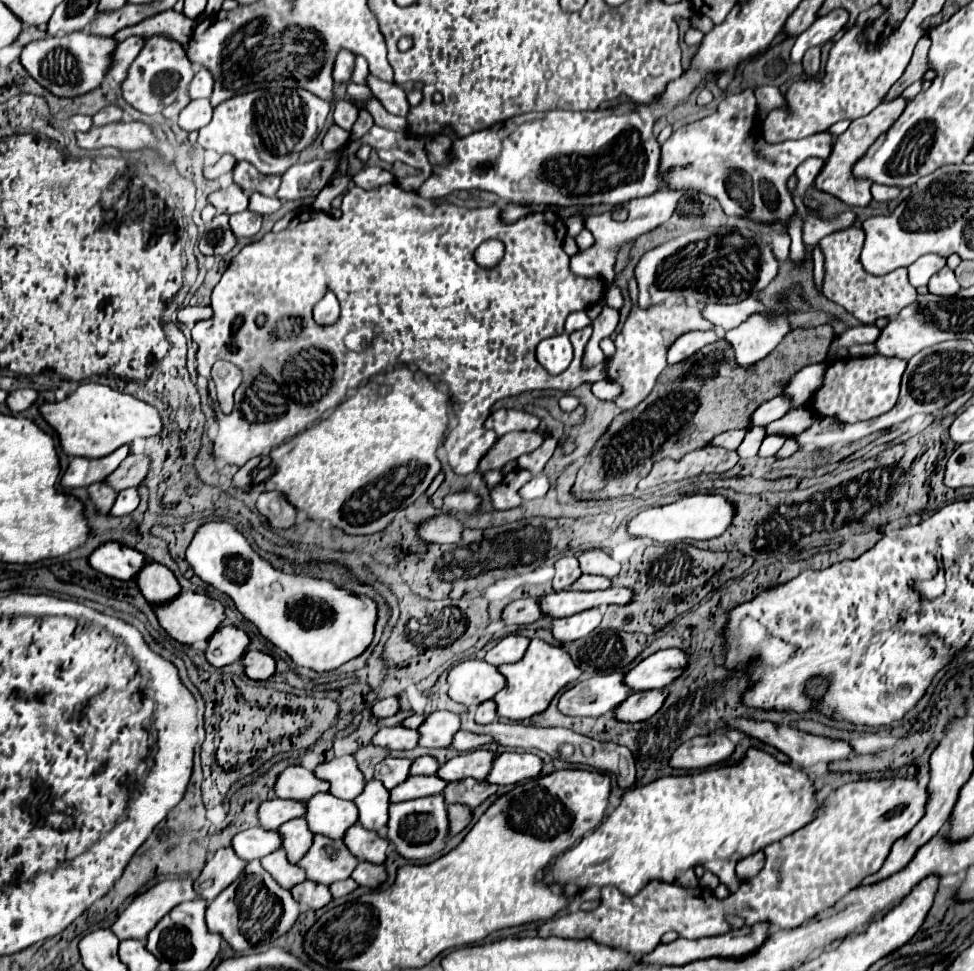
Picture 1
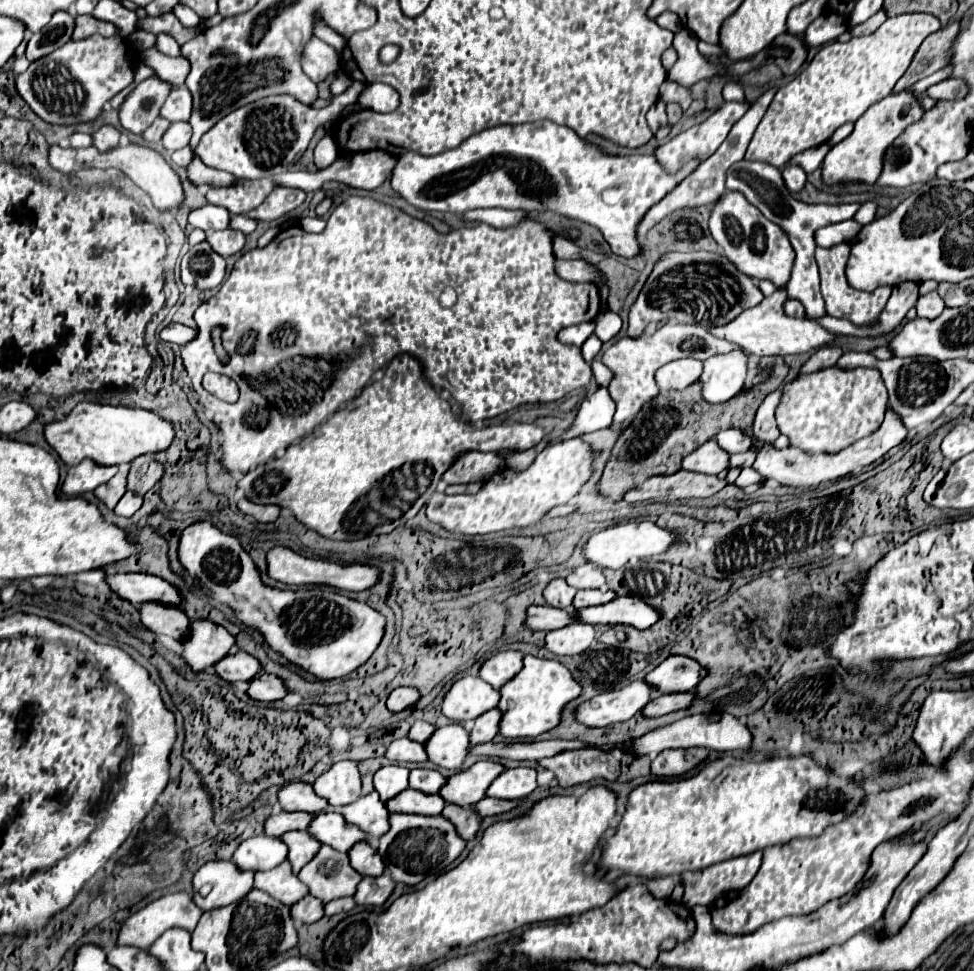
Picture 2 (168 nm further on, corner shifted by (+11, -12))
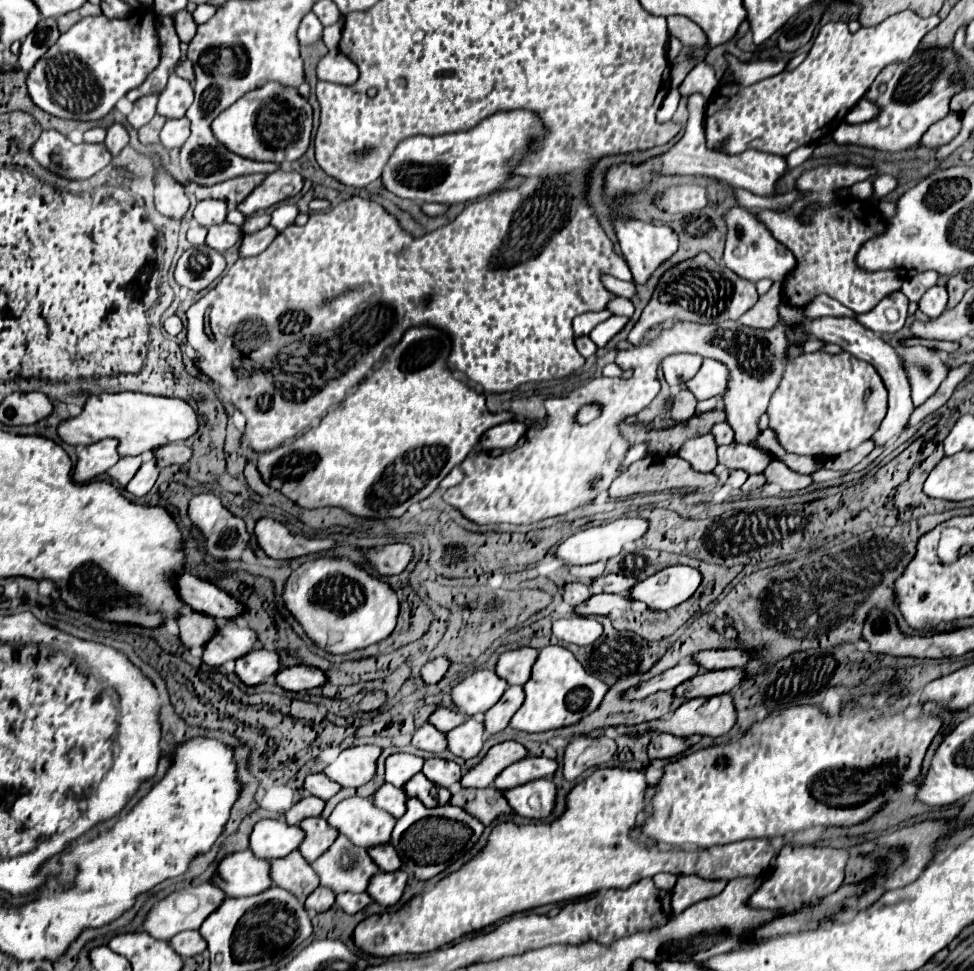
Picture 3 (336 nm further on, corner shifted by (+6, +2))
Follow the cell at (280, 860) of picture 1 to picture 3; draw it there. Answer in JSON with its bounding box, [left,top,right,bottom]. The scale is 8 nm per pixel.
[270,850,318,902]

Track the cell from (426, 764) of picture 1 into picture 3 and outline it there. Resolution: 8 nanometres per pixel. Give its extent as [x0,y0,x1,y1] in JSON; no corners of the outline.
[422,758,462,788]

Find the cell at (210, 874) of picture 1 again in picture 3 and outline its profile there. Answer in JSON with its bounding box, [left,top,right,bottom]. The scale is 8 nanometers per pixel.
[211,850,270,896]

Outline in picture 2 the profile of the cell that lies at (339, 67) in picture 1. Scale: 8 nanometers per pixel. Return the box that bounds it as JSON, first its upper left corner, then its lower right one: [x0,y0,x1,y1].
[301,36,339,82]

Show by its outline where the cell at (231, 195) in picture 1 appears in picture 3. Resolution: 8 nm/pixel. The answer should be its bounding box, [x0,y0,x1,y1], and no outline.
[194,200,228,226]

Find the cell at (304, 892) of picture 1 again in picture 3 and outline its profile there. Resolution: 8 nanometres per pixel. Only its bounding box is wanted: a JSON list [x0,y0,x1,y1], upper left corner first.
[306,888,336,912]

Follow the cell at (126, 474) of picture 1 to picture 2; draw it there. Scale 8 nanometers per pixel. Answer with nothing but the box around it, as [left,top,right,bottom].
[127,454,163,496]

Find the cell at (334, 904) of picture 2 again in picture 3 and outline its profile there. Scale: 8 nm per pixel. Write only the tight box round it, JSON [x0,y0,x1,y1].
[336,892,370,914]

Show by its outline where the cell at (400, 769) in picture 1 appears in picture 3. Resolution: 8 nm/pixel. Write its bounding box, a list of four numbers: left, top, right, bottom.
[386,754,422,788]

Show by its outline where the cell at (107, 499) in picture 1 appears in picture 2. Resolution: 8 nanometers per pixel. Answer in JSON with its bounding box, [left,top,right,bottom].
[95,464,129,510]

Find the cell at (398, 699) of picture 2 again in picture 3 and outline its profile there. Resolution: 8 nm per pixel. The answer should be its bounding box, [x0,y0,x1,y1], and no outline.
[420,656,448,684]

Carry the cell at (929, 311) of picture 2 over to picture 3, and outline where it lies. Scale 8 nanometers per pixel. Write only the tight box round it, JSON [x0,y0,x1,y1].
[920,286,948,318]

